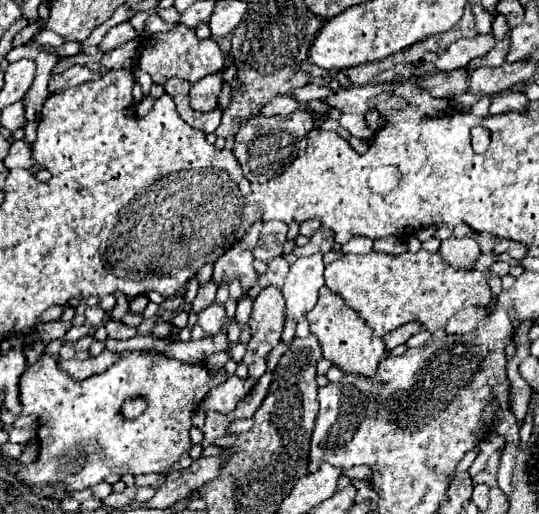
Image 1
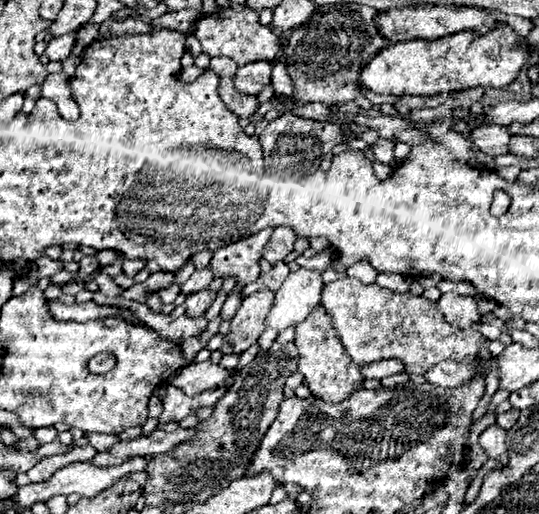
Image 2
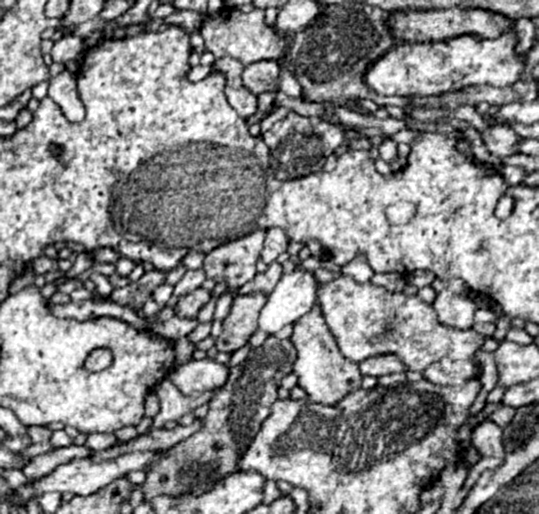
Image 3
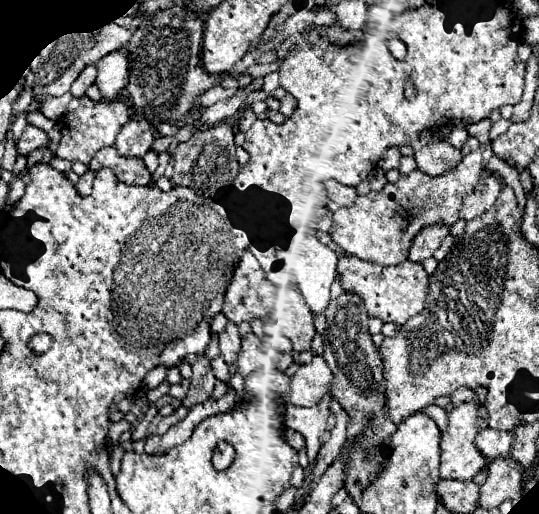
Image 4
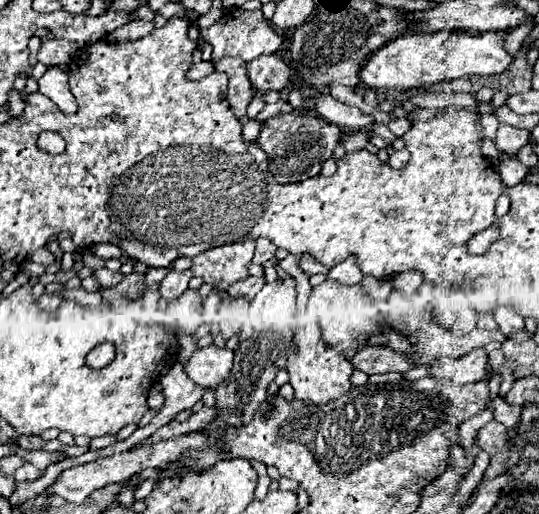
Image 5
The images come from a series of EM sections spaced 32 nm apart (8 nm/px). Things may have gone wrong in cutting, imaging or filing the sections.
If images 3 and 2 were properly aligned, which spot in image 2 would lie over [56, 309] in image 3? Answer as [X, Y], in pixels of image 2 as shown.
[61, 310]

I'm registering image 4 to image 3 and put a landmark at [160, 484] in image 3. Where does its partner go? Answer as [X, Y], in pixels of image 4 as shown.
[358, 488]

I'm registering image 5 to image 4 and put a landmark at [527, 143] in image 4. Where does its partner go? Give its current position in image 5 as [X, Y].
[531, 367]

